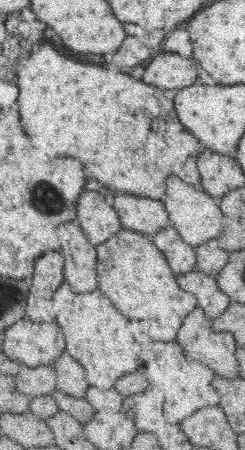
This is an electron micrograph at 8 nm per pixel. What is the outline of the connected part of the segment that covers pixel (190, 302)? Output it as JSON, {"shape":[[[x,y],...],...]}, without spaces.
{"shape":[[[122,228],[96,248],[97,285],[123,315],[157,321],[171,317],[175,321],[183,321],[198,306],[197,298],[191,292],[181,289],[177,275],[150,236]]]}

